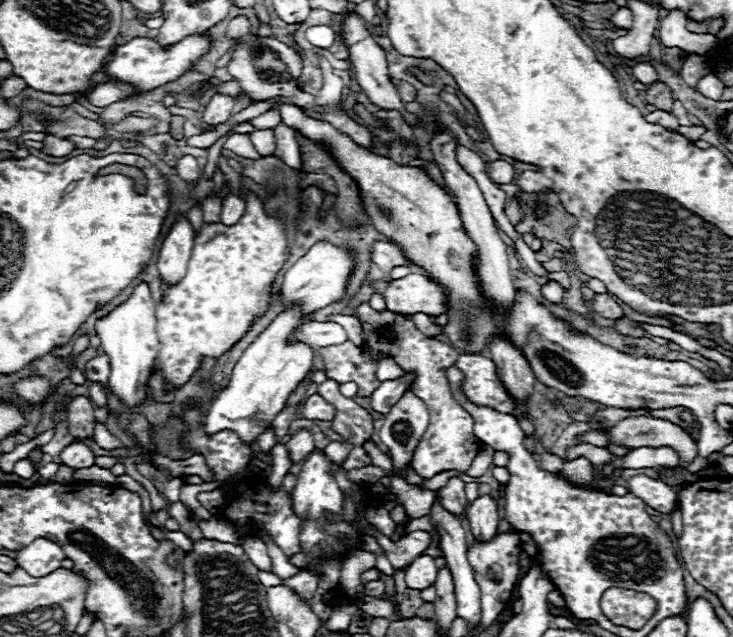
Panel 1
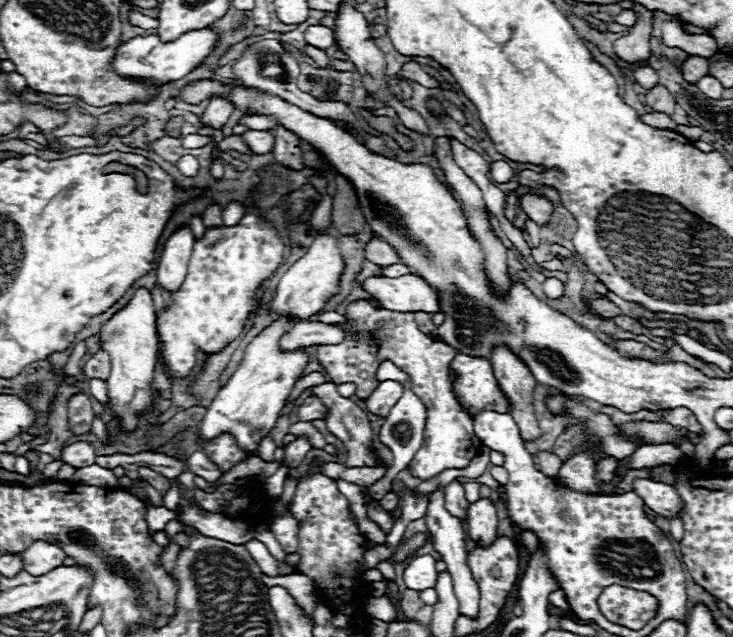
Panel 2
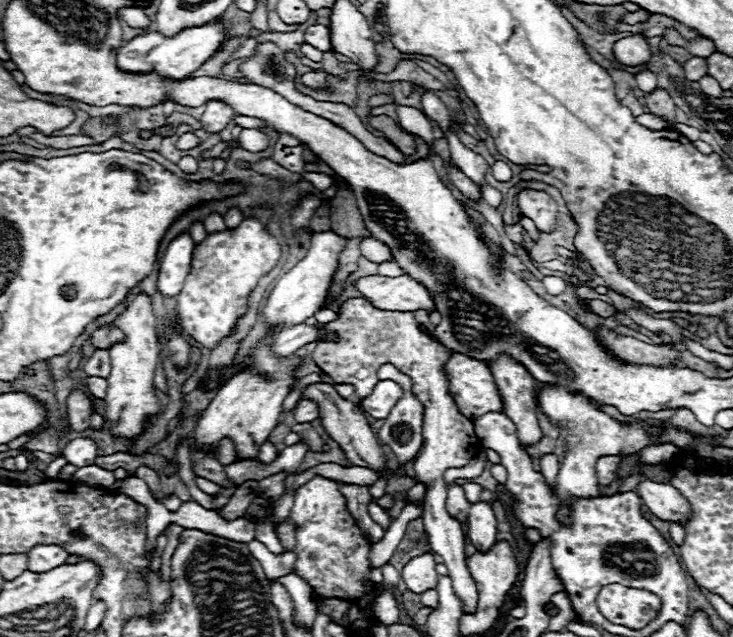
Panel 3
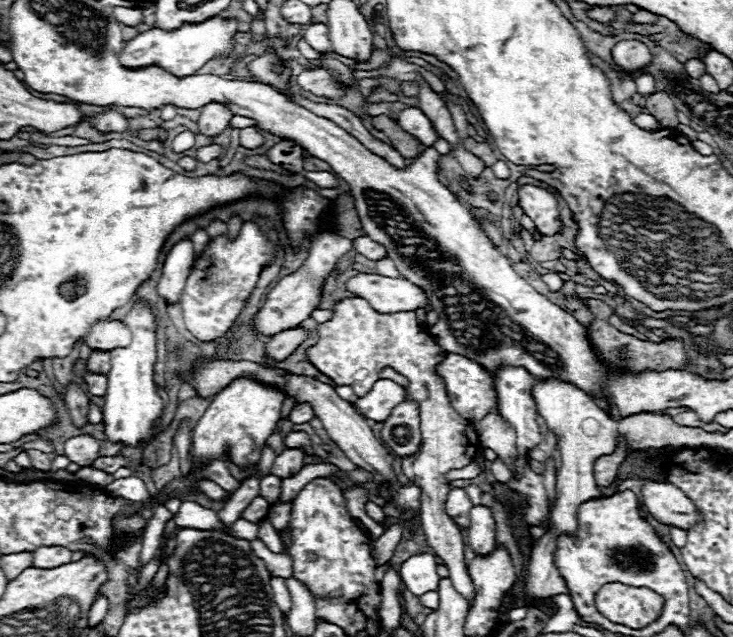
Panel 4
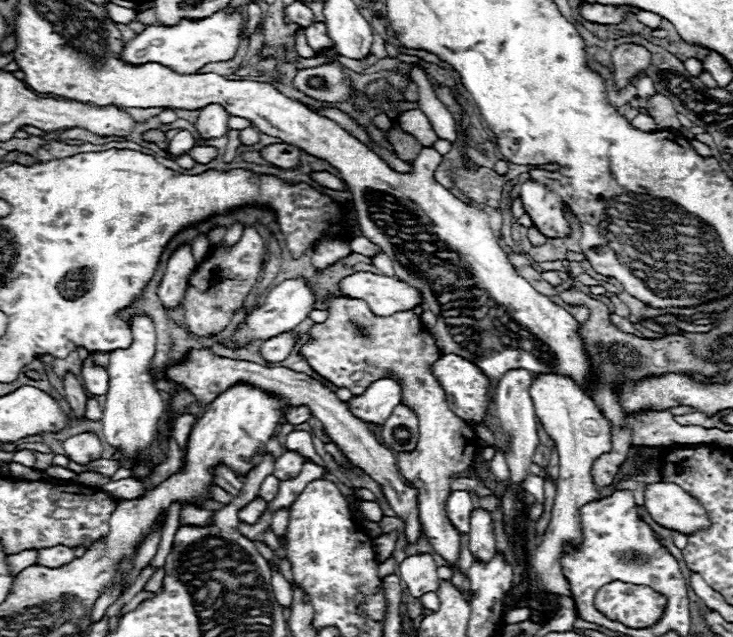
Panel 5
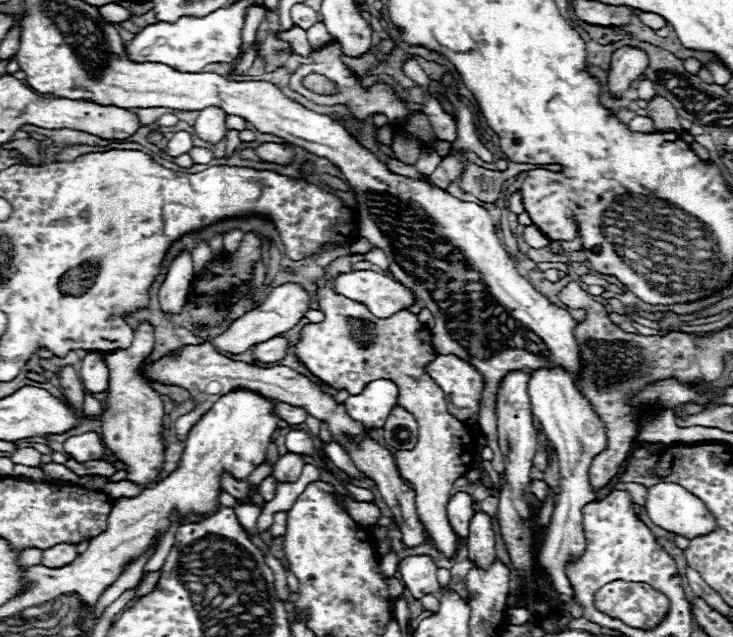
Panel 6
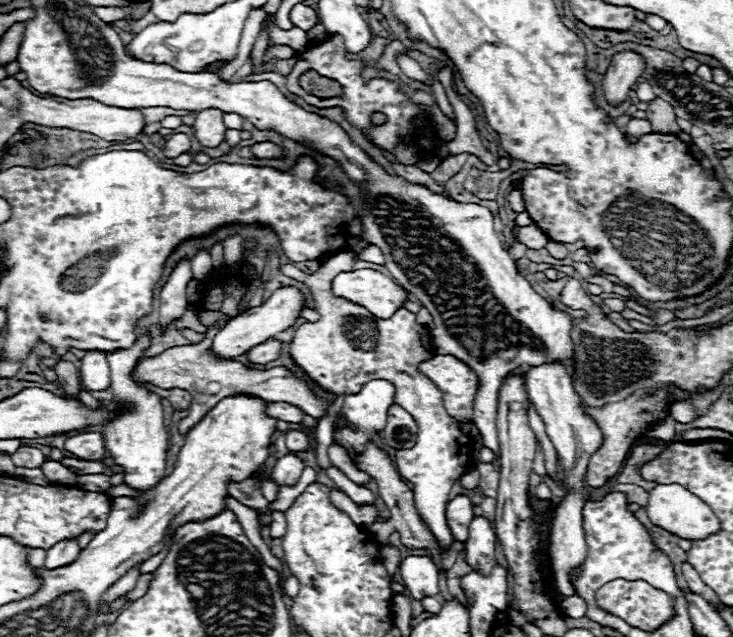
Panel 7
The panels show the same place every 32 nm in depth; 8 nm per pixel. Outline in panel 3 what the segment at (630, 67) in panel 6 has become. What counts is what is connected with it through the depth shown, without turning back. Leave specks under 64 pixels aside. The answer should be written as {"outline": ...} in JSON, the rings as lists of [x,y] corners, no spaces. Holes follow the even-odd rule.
{"outline":[[[642,34],[622,38],[614,44],[614,58],[624,66],[644,66],[650,60],[650,48]]]}

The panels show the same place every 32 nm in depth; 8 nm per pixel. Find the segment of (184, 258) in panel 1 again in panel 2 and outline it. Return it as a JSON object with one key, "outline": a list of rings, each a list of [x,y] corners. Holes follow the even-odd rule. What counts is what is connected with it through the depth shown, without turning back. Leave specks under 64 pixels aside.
{"outline":[[[182,228],[168,238],[158,260],[158,284],[166,292],[176,292],[188,272],[188,262],[192,256],[194,236],[190,228]]]}

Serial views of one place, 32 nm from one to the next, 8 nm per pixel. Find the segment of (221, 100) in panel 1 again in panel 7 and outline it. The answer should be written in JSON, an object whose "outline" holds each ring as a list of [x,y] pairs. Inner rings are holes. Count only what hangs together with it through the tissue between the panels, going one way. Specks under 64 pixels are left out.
{"outline":[[[206,108],[198,112],[194,122],[194,134],[206,148],[216,148],[220,142],[224,142],[226,126],[222,122],[222,110],[218,108]]]}

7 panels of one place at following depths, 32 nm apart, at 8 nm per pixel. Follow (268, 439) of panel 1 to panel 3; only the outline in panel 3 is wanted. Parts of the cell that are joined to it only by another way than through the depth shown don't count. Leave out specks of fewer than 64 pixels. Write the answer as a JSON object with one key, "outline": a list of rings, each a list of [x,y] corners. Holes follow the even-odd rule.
{"outline":[[[266,440],[262,446],[260,446],[260,462],[262,464],[272,464],[276,458],[276,448]]]}

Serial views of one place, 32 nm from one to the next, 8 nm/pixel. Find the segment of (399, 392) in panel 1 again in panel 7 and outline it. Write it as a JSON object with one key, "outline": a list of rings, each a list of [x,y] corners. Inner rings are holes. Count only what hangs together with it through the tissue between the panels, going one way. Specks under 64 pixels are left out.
{"outline":[[[372,380],[372,382],[368,382],[362,388],[362,392],[350,394],[350,396],[344,398],[342,416],[346,418],[346,422],[350,426],[342,426],[342,428],[334,430],[334,444],[342,446],[348,452],[348,456],[350,456],[352,462],[354,462],[354,456],[362,454],[366,450],[366,446],[370,442],[374,442],[374,436],[384,430],[386,418],[388,418],[386,412],[390,408],[390,404],[394,404],[392,396],[394,396],[394,386],[390,382],[386,382],[386,380]]]}

